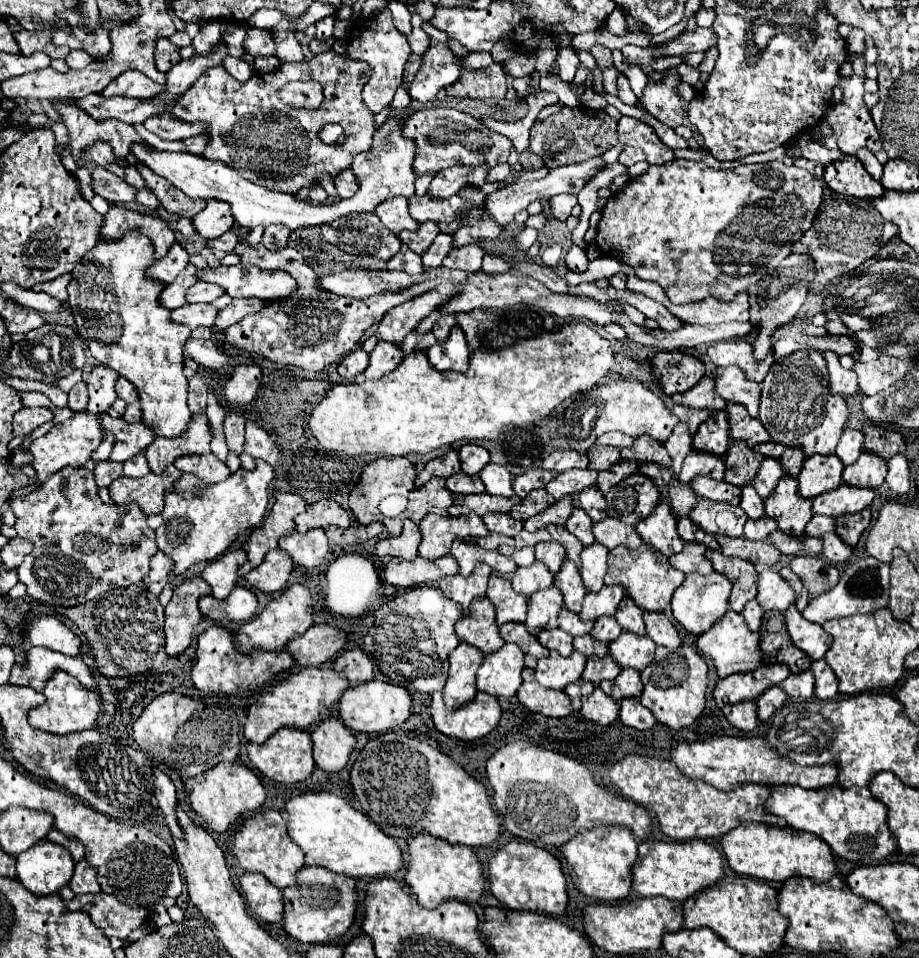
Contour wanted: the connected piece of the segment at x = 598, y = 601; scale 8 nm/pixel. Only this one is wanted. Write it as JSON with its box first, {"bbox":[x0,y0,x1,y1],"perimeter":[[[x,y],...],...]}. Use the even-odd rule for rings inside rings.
{"bbox":[581,586,625,620],"perimeter":[[[603,586],[599,592],[589,592],[583,600],[581,620],[597,620],[601,616],[613,616],[621,598],[625,596],[621,586]]]}

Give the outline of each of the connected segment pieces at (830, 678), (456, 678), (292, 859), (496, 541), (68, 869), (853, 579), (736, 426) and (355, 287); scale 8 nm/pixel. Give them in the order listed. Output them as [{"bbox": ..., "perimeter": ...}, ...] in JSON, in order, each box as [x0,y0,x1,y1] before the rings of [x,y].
[{"bbox":[811,660,837,700],"perimeter":[[[815,660],[811,664],[811,672],[815,676],[815,696],[819,700],[837,698],[837,678],[825,660]]]},{"bbox":[443,644,483,708],"perimeter":[[[459,644],[451,652],[451,668],[447,674],[447,684],[443,688],[443,702],[447,708],[459,708],[471,702],[477,694],[475,674],[483,664],[483,654],[475,646]]]},{"bbox":[231,810,305,890],"perimeter":[[[267,810],[263,814],[255,814],[255,816],[247,818],[239,826],[237,834],[233,836],[231,850],[237,856],[243,870],[265,874],[267,880],[273,886],[277,886],[279,890],[283,890],[287,886],[293,886],[297,882],[295,880],[297,870],[301,870],[305,866],[303,850],[299,850],[299,846],[295,846],[295,842],[291,842],[289,834],[287,834],[287,822],[275,810]]]},{"bbox":[477,534,511,550],"perimeter":[[[487,534],[485,538],[481,538],[477,544],[481,546],[481,548],[487,548],[487,550],[497,550],[499,546],[503,546],[503,544],[509,544],[511,540],[507,538],[507,536],[499,536],[499,534]]]},{"bbox":[17,840,73,896],"perimeter":[[[41,840],[17,856],[17,880],[37,896],[55,894],[67,886],[73,868],[69,852],[49,840]]]},{"bbox":[801,558,889,624],"perimeter":[[[861,558],[849,564],[849,568],[841,574],[841,580],[835,588],[821,594],[819,598],[813,598],[801,612],[801,616],[809,622],[823,624],[833,618],[845,618],[853,614],[869,614],[881,610],[887,606],[887,600],[889,600],[889,564],[883,564],[875,558]]]},{"bbox":[727,402,769,448],"perimeter":[[[729,402],[727,408],[729,418],[729,438],[735,442],[745,442],[749,448],[755,448],[757,444],[769,442],[769,434],[763,428],[763,424],[747,414],[747,410],[741,404]]]},{"bbox":[319,270,421,298],"perimeter":[[[343,270],[339,274],[329,274],[319,278],[321,286],[333,294],[347,298],[369,298],[383,292],[401,292],[421,282],[421,276],[409,276],[405,272],[389,270]]]}]

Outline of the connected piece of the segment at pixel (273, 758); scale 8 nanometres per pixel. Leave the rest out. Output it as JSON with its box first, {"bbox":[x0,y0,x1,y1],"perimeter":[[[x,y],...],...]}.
{"bbox":[247,728,315,784],"perimeter":[[[297,728],[277,730],[267,742],[263,742],[263,744],[249,744],[247,752],[249,752],[251,764],[259,772],[263,772],[267,778],[271,778],[271,780],[275,780],[279,784],[303,782],[315,770],[313,756],[311,756],[311,734],[307,730],[297,730]]]}

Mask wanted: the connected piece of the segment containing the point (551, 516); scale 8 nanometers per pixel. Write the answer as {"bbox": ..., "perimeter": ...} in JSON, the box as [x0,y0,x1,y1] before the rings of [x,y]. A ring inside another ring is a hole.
{"bbox":[525,496,573,532],"perimeter":[[[567,496],[559,502],[555,502],[551,508],[547,508],[543,514],[537,514],[535,518],[527,518],[525,520],[525,530],[527,532],[535,532],[547,524],[557,524],[557,526],[563,526],[567,522],[567,518],[571,516],[571,510],[573,510],[573,498]]]}

